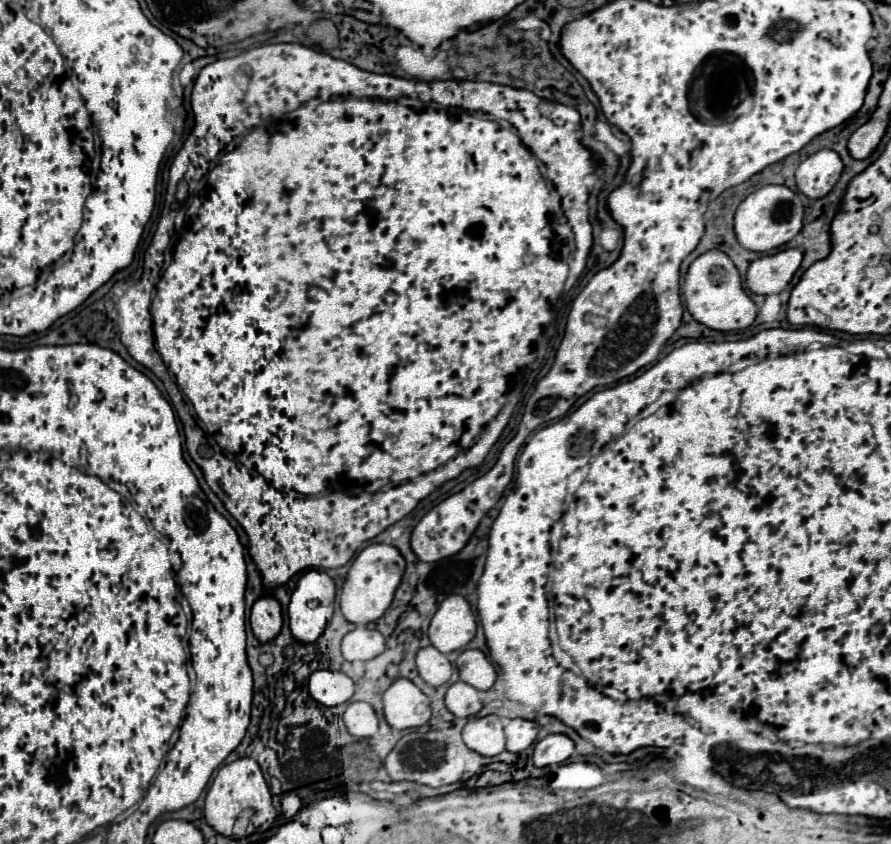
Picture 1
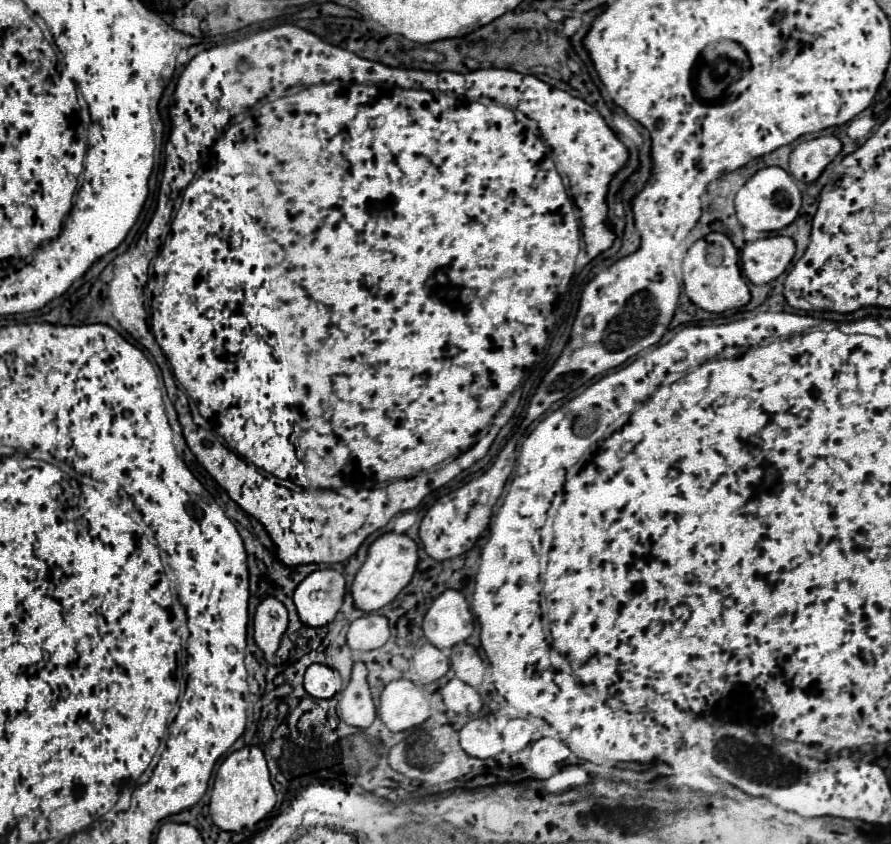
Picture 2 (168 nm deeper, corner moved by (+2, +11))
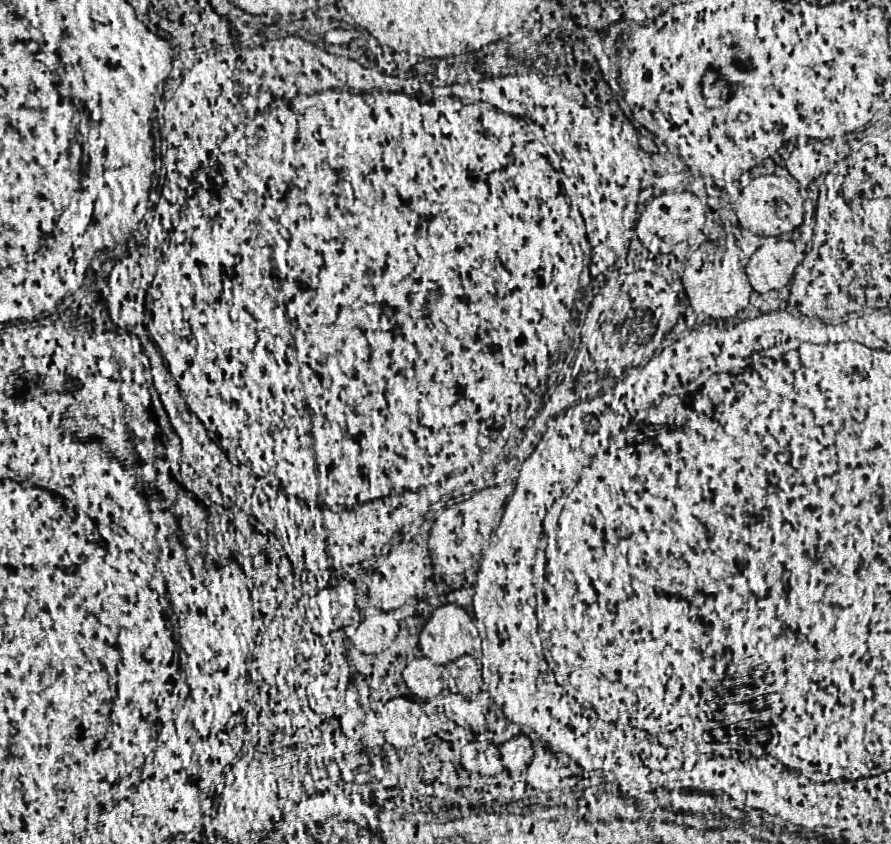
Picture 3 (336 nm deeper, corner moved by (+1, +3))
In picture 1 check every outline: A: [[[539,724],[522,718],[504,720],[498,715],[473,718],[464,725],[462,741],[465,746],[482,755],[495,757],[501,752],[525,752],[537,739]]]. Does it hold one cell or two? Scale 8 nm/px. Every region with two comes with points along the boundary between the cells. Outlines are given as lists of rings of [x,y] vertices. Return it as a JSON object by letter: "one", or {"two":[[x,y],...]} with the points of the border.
{"A":{"two":[[505,720],[503,733],[506,750]]}}

